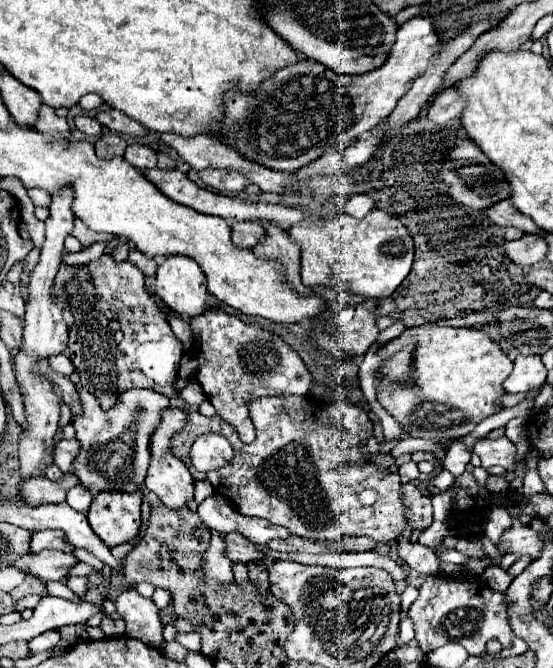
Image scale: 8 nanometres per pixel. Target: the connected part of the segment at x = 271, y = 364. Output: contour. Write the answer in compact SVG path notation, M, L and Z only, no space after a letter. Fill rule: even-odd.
M211 300L211 310L207 314L191 320L191 328L199 360L197 380L217 414L237 430L245 444L251 444L256 434L249 418L249 402L263 396L305 396L309 392L313 380L311 372L303 364L301 356L287 342L283 342L281 336L241 322L239 316L227 314L219 308L215 300Z

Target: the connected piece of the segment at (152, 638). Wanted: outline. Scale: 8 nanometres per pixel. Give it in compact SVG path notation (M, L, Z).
M133 588L125 590L117 598L117 614L123 616L127 628L125 634L129 638L141 640L149 646L161 648L163 640L163 624L159 622L159 608L153 600L139 596Z

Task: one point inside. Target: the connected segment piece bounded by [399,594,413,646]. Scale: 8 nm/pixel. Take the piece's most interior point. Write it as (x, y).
(406, 635)

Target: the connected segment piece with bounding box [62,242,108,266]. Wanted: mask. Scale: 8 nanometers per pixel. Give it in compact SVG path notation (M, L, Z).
M97 242L93 246L84 251L64 255L62 260L65 264L76 266L88 264L91 261L97 260L103 253L108 242Z

